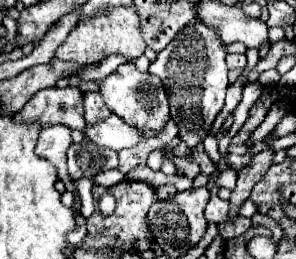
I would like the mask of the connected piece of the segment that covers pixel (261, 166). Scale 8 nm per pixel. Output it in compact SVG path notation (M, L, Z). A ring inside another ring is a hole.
M266 150L266 152L260 152L260 154L256 154L256 156L252 156L250 164L248 164L244 170L240 170L236 188L234 188L232 194L230 194L230 204L232 204L232 208L230 208L230 212L228 212L228 220L238 218L238 210L240 210L240 206L242 206L242 202L250 196L254 184L256 184L258 180L262 180L262 176L264 176L266 170L270 168L270 164L272 164L272 152Z

